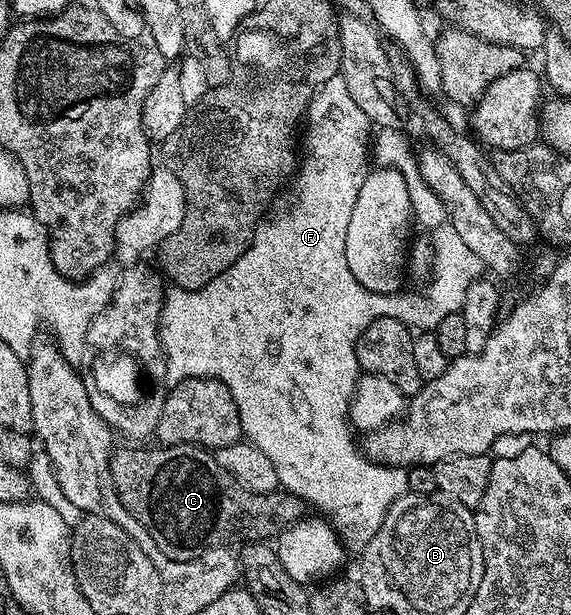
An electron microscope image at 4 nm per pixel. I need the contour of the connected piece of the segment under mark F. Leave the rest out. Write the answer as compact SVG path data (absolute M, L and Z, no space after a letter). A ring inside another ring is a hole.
M340 75L327 79L327 83L323 83L323 87L317 89L317 94L311 99L307 110L308 121L309 126L306 129L304 126L303 137L305 133L305 145L309 150L303 153L300 158L299 168L296 170L295 180L292 182L292 185L294 184L293 194L281 206L278 204L272 210L272 213L274 212L273 217L271 213L258 224L245 253L239 259L235 259L235 263L231 263L231 267L224 269L215 279L207 282L202 289L173 287L164 294L159 322L159 349L160 352L165 354L164 376L170 377L170 382L186 381L192 377L214 377L216 381L222 381L235 399L235 407L239 411L244 440L255 447L259 447L259 451L263 451L263 455L267 455L267 459L271 459L271 463L275 463L275 475L278 482L283 483L284 492L294 493L299 500L305 502L306 506L313 508L314 505L315 508L319 509L317 511L328 518L335 526L338 538L346 550L364 551L371 543L371 539L375 539L379 527L383 527L383 519L387 515L387 511L391 511L393 504L404 493L409 492L409 475L404 468L396 465L383 465L379 461L371 460L370 457L365 456L358 438L357 441L353 438L355 430L349 420L349 403L357 389L357 378L362 372L362 367L357 362L359 335L363 335L363 331L367 331L367 327L376 317L400 317L402 319L417 317L418 326L416 328L418 330L436 330L439 319L447 319L447 315L461 312L471 283L482 280L486 267L479 259L479 255L475 255L475 251L471 251L471 247L467 247L467 243L463 243L459 231L455 231L453 225L446 223L432 230L431 233L433 259L431 276L427 281L429 297L420 297L417 293L405 294L405 291L396 293L367 291L367 287L363 287L359 283L359 279L355 279L355 275L351 275L351 267L347 267L347 251L345 248L347 247L347 226L349 226L351 220L351 210L355 208L355 199L359 199L359 187L363 187L363 179L371 171L371 133L369 137L371 123L367 119L367 115L363 115L359 103L355 103L355 99L351 99L351 91L347 91L347 83Z

